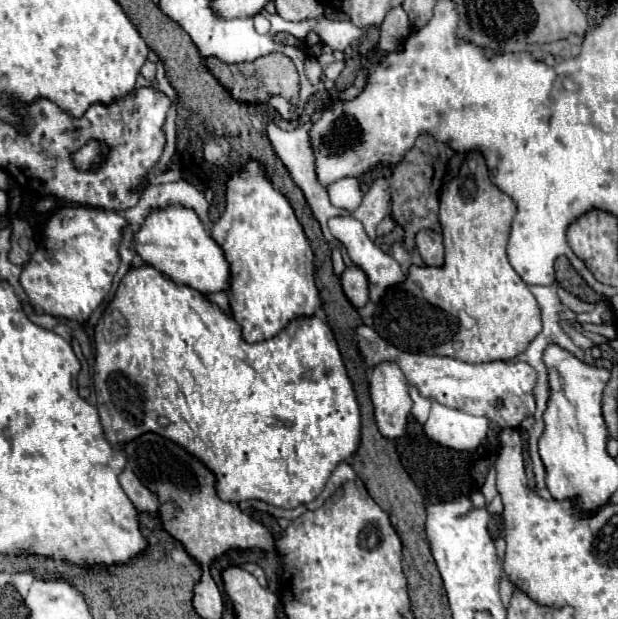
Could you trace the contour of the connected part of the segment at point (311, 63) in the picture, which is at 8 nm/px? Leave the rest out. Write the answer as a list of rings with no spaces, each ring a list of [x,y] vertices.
[[[307,59],[305,73],[307,73],[307,79],[311,81],[311,85],[315,85],[315,83],[321,81],[321,67],[319,67],[319,63],[315,59]]]

